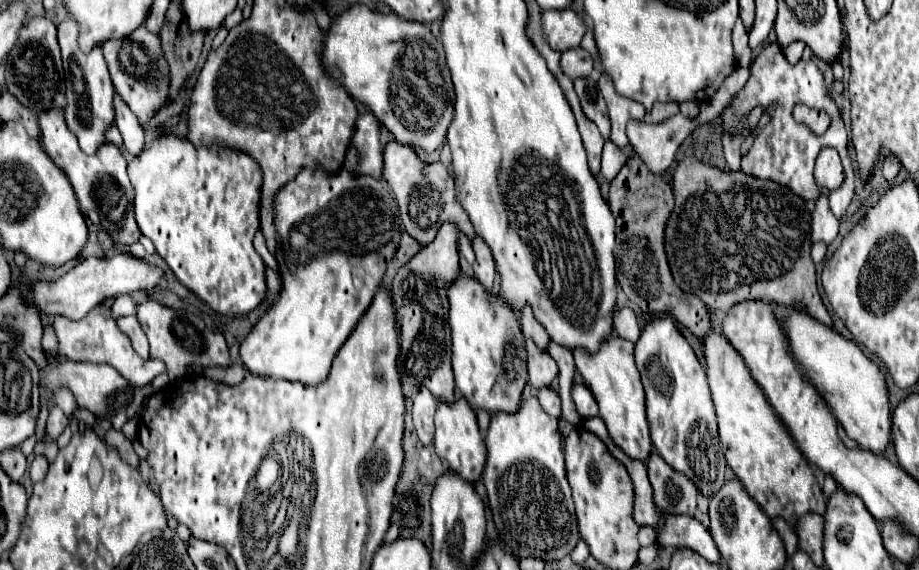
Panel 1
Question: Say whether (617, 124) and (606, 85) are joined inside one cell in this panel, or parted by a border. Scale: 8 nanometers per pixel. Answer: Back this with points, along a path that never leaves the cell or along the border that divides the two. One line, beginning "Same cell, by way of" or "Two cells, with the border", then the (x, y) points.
Same cell, by way of (614, 105)

